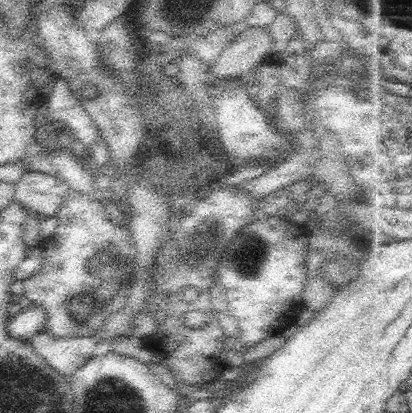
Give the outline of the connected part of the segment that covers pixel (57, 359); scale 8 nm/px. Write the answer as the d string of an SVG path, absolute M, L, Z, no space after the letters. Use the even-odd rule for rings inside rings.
M45 331L35 335L30 343L33 350L53 366L55 371L68 377L81 365L85 365L87 360L95 355L96 349L100 349L99 339L95 336L59 338Z

